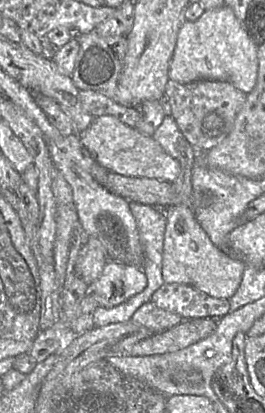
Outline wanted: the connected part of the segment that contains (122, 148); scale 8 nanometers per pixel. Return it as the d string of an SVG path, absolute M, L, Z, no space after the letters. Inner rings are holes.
M114 116L94 118L90 126L78 133L82 145L107 170L130 177L173 182L181 171L180 163L166 153L151 136L141 133Z

